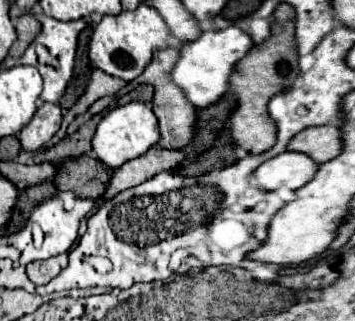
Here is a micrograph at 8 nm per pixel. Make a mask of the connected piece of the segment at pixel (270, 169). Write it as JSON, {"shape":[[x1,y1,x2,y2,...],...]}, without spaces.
{"shape":[[283,152,271,160,267,160,265,164,261,164,255,174,253,174,253,184,261,190,279,190,281,186,283,188,289,188,289,190,299,190,303,188,309,180,315,178,315,174,319,172,319,164,309,158,307,154,303,152]]}

